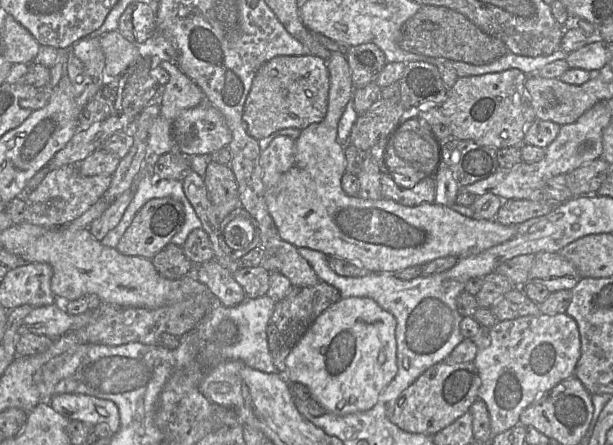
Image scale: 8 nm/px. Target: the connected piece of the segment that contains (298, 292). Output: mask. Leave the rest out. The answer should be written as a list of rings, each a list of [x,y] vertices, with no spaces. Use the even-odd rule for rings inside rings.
[[[319,281],[313,286],[293,286],[283,299],[276,302],[266,333],[272,362],[278,372],[284,372],[286,357],[315,319],[340,299],[341,295],[337,288]]]

